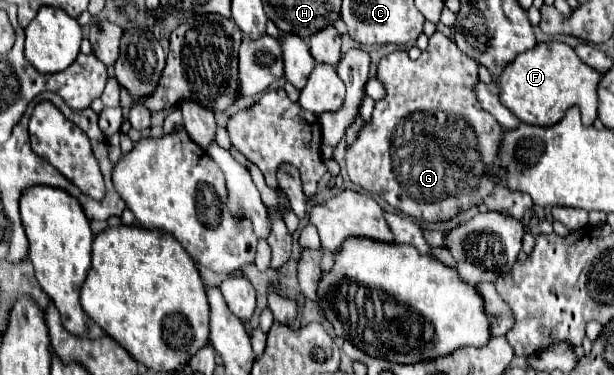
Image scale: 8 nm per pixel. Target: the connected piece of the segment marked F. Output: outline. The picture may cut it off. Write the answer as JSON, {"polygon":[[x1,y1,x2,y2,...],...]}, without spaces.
{"polygon":[[538,42,532,50,518,54,494,80,500,90,500,102,516,114,520,122,552,126,562,120,570,106,578,106,582,122,590,126,598,116,598,72,576,58,574,48,564,42]]}

